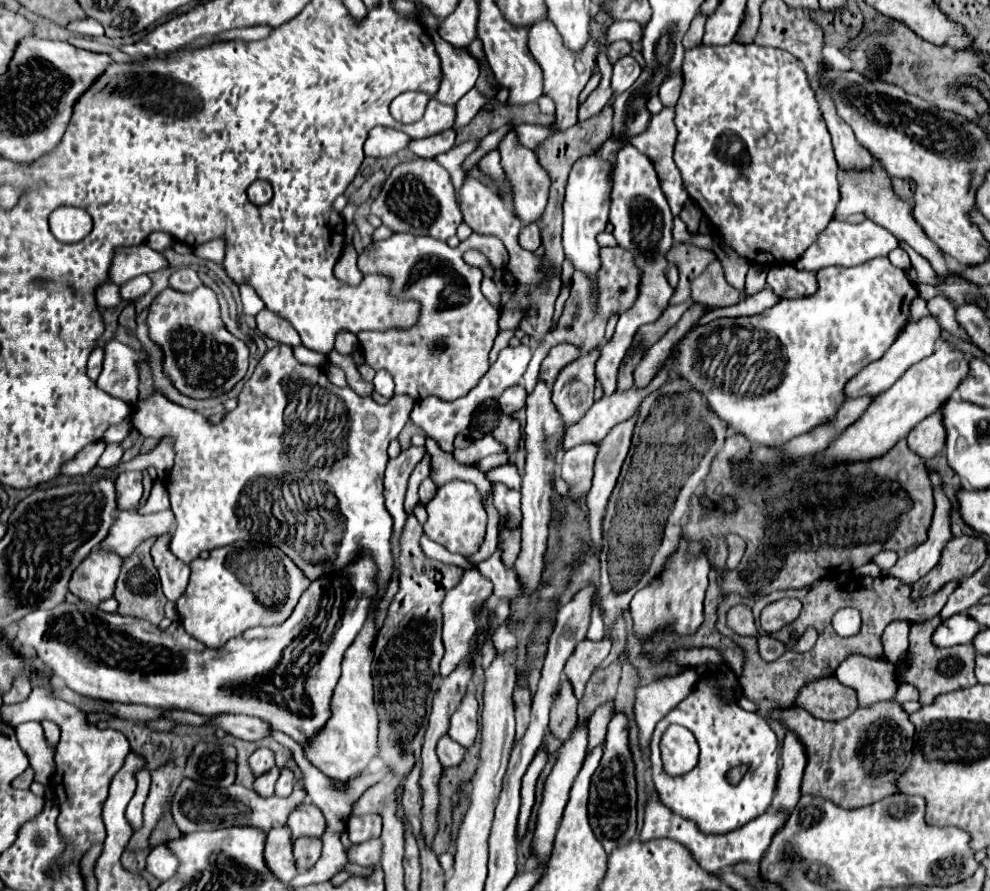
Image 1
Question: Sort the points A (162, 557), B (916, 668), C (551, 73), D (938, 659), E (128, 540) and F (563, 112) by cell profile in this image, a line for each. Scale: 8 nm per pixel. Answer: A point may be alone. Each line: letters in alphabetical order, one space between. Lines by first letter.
A
B D
C F
E

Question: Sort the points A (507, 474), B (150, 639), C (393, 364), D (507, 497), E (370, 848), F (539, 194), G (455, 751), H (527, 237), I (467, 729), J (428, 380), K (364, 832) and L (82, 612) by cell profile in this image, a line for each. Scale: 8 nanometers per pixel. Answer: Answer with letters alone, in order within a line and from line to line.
A
B L
C J
D
E
F
G
H
I
K

